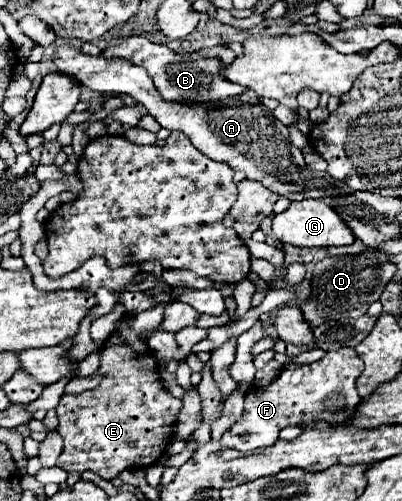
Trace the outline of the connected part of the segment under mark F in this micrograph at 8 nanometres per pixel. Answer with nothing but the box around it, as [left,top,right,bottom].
[220,349,364,453]

